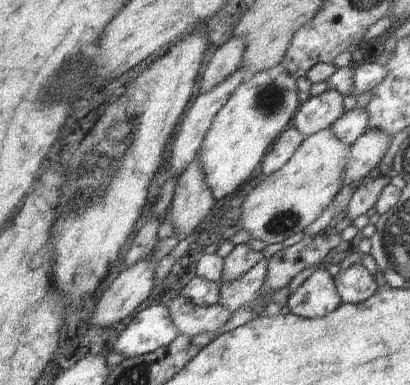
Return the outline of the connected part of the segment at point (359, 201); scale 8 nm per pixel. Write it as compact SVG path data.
M394 171L387 175L380 174L374 179L368 178L367 181L362 183L348 204L347 217L350 220L358 219L360 215L368 213L372 207L375 207L384 189L390 185L390 179L393 175Z

